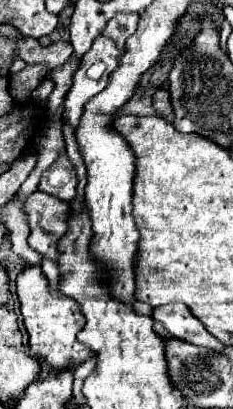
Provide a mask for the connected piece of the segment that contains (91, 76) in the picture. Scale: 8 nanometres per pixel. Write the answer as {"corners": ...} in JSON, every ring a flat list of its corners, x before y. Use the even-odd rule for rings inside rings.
{"corners":[[97,37,91,49,83,55,79,69,73,75,73,87,67,93,63,119,77,129,85,103,101,93,109,83,111,73,117,69,119,53,109,37]]}

